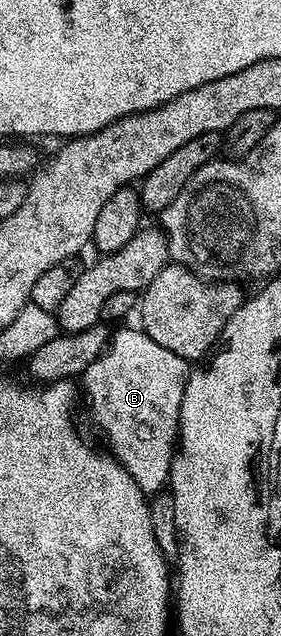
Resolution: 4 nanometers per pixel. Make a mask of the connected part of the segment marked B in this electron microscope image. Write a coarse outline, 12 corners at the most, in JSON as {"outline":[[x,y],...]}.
{"outline":[[123,328],[81,374],[110,455],[171,478],[189,364]]}

